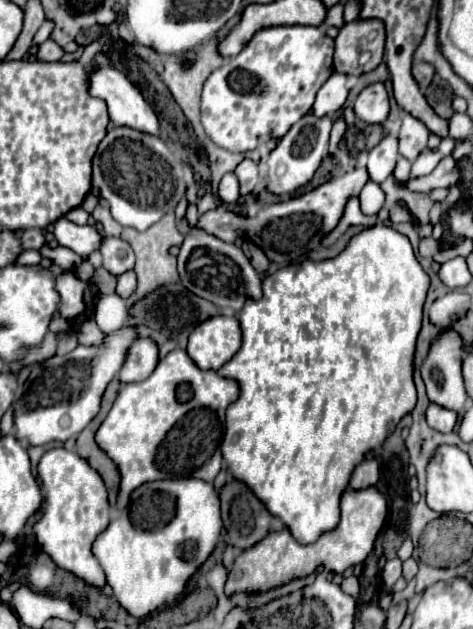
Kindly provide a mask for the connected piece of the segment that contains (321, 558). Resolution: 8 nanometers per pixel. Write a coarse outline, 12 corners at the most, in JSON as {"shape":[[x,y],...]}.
{"shape":[[376,486],[344,490],[340,524],[312,544],[270,530],[228,570],[226,594],[262,592],[316,566],[342,574],[388,514]]}

